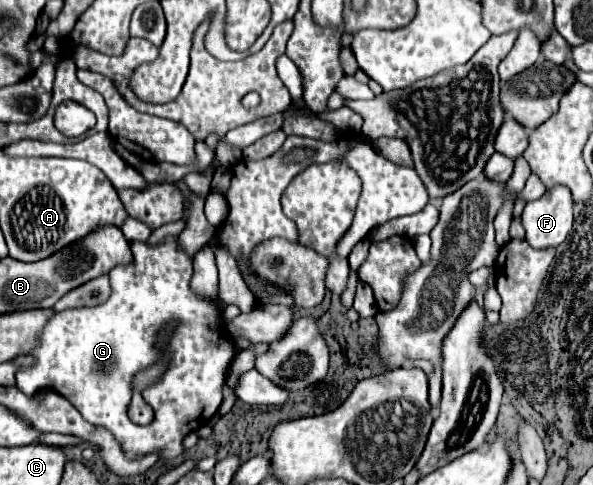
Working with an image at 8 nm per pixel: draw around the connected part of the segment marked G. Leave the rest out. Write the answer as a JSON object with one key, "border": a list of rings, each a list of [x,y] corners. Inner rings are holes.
{"border":[[[166,236],[160,244],[150,244],[150,242],[132,242],[130,244],[132,248],[132,262],[130,264],[120,264],[116,266],[114,270],[110,270],[110,280],[112,280],[112,296],[108,298],[108,302],[104,302],[102,306],[94,306],[94,308],[78,308],[78,310],[64,310],[60,314],[54,314],[44,330],[42,330],[42,340],[30,350],[30,352],[38,352],[38,366],[20,366],[20,384],[18,388],[24,388],[28,392],[32,390],[54,390],[58,394],[62,394],[64,398],[68,398],[76,408],[78,412],[84,416],[84,420],[88,420],[90,424],[96,424],[96,426],[106,426],[108,430],[112,430],[116,434],[116,438],[122,438],[122,448],[124,452],[130,456],[130,458],[136,458],[136,456],[144,456],[148,452],[162,452],[162,458],[174,458],[178,454],[182,454],[182,438],[192,432],[192,430],[198,430],[200,426],[208,424],[210,418],[218,412],[220,404],[222,404],[222,388],[224,388],[224,382],[226,382],[226,374],[228,374],[228,368],[236,356],[236,348],[234,348],[234,340],[230,336],[230,332],[222,326],[222,308],[220,304],[214,300],[214,298],[206,298],[206,296],[200,296],[196,294],[192,288],[190,288],[190,278],[192,278],[192,258],[182,250],[182,246],[178,244],[178,236]],[[162,358],[166,358],[166,370],[162,372],[162,376],[152,382],[150,386],[146,386],[142,390],[142,396],[144,400],[154,408],[154,420],[152,424],[148,426],[136,426],[130,422],[130,418],[126,416],[126,410],[128,410],[128,404],[130,404],[130,398],[132,398],[132,392],[134,392],[134,376],[154,364],[158,364]]]}

